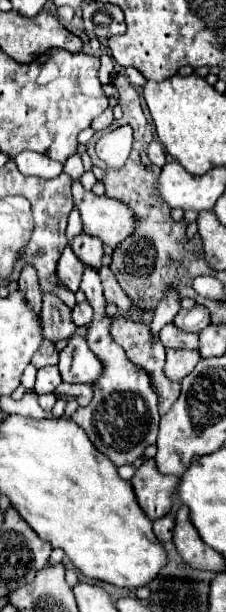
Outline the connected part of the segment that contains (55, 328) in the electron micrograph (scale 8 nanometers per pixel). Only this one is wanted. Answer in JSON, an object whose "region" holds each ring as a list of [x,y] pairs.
{"region":[[[52,292],[43,293],[44,338],[50,342],[66,340],[74,334],[76,324],[72,320],[72,310]]]}

